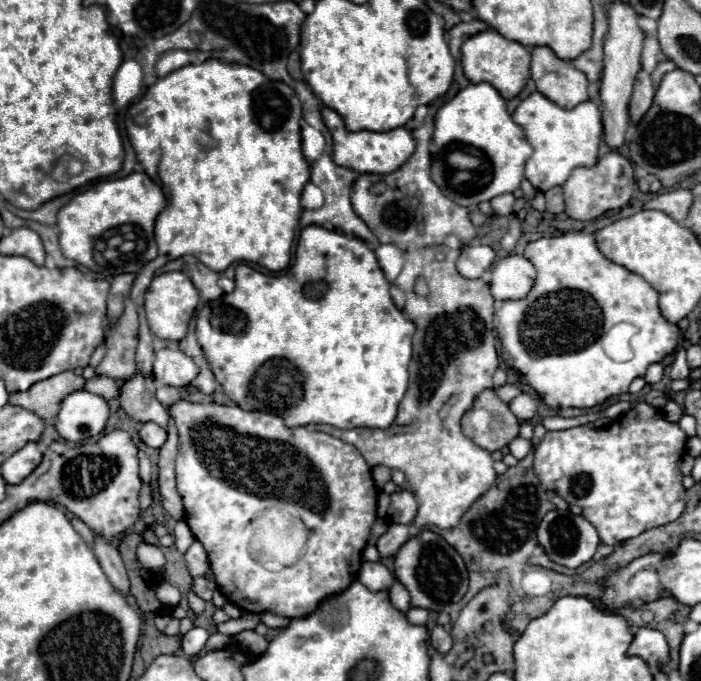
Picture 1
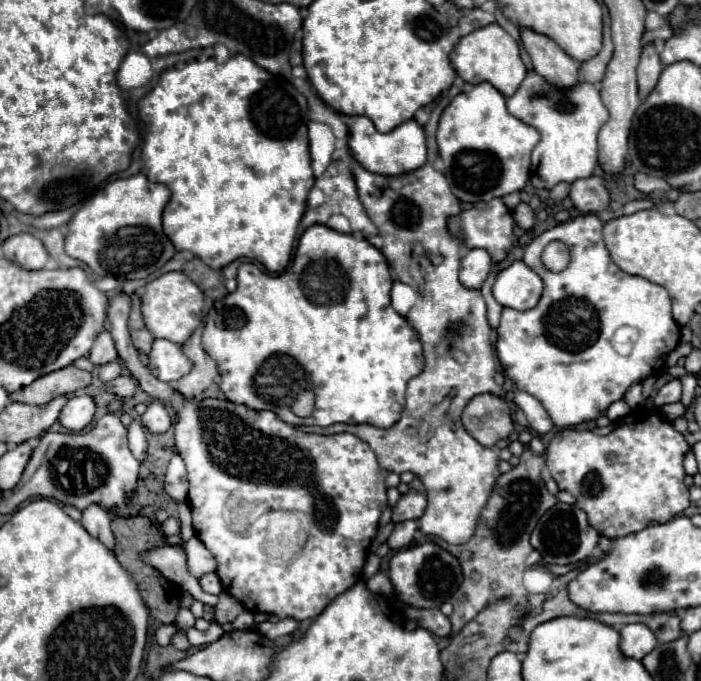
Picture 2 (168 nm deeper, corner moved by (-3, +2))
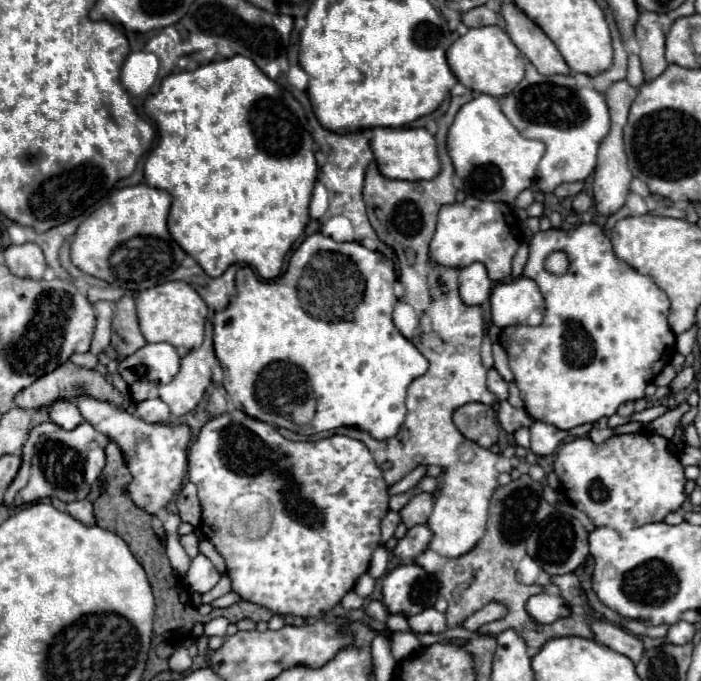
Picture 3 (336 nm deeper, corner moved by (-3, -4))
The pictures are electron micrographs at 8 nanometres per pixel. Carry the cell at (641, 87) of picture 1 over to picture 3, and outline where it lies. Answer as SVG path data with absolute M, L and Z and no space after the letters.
M640 12L638 24L636 24L636 40L640 44L644 82L652 82L668 66L664 58L664 32L658 24L658 14Z

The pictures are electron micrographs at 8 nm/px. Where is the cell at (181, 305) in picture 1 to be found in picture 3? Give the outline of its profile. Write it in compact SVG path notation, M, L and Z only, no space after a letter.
M164 282L154 288L142 290L136 296L136 312L140 330L148 342L168 342L174 348L184 346L186 350L194 350L204 340L206 304L186 282Z

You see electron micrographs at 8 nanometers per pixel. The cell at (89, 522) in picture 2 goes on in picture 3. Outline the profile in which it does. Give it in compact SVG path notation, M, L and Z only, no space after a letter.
M82 500L82 502L74 502L68 504L68 514L76 520L80 520L86 526L94 526L96 518L94 518L94 506L90 500Z

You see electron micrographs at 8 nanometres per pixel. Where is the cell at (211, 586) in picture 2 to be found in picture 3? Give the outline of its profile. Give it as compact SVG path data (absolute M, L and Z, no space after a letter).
M198 554L198 556L192 560L190 570L186 572L184 580L188 582L190 592L206 594L206 592L210 592L210 590L216 586L216 582L220 580L220 574L216 572L216 568L212 566L212 562L210 562L206 556Z

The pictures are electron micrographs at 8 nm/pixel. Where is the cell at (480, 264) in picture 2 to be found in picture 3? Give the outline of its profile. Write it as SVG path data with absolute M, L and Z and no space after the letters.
M474 262L466 268L460 268L458 282L460 282L460 296L466 304L472 306L488 300L492 290L492 280L482 262Z

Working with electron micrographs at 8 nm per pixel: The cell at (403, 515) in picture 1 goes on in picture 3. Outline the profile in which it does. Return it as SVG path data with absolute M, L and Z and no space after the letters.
M420 492L416 494L410 504L406 508L400 510L400 516L402 516L402 522L406 524L406 528L412 528L416 524L426 524L430 512L432 512L432 506L434 506L434 498L426 492Z

